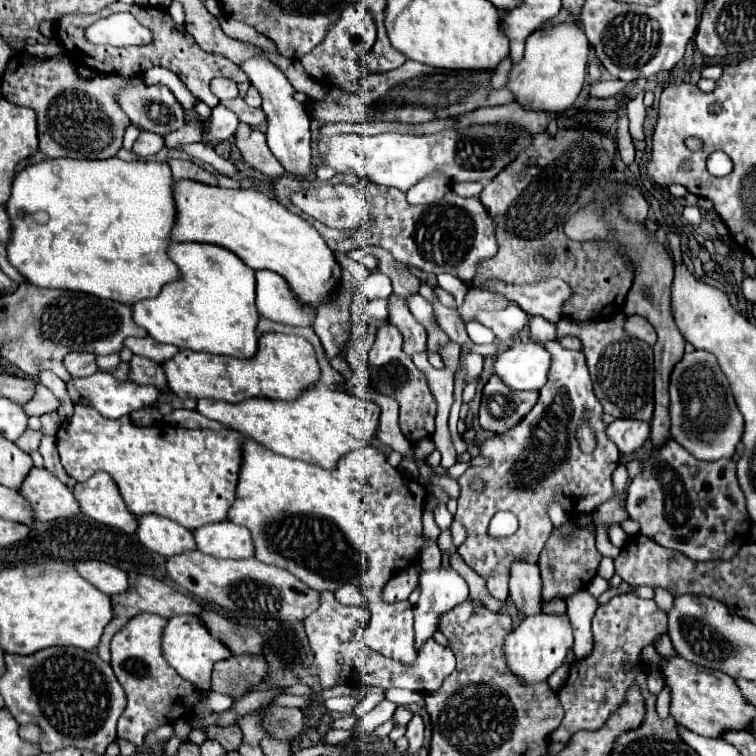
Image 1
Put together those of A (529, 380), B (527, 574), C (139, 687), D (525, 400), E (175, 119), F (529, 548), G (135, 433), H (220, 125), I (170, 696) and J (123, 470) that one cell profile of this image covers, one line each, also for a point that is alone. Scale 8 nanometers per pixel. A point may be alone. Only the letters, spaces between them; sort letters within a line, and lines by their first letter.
A
B
C I
D
E
F
G J
H

